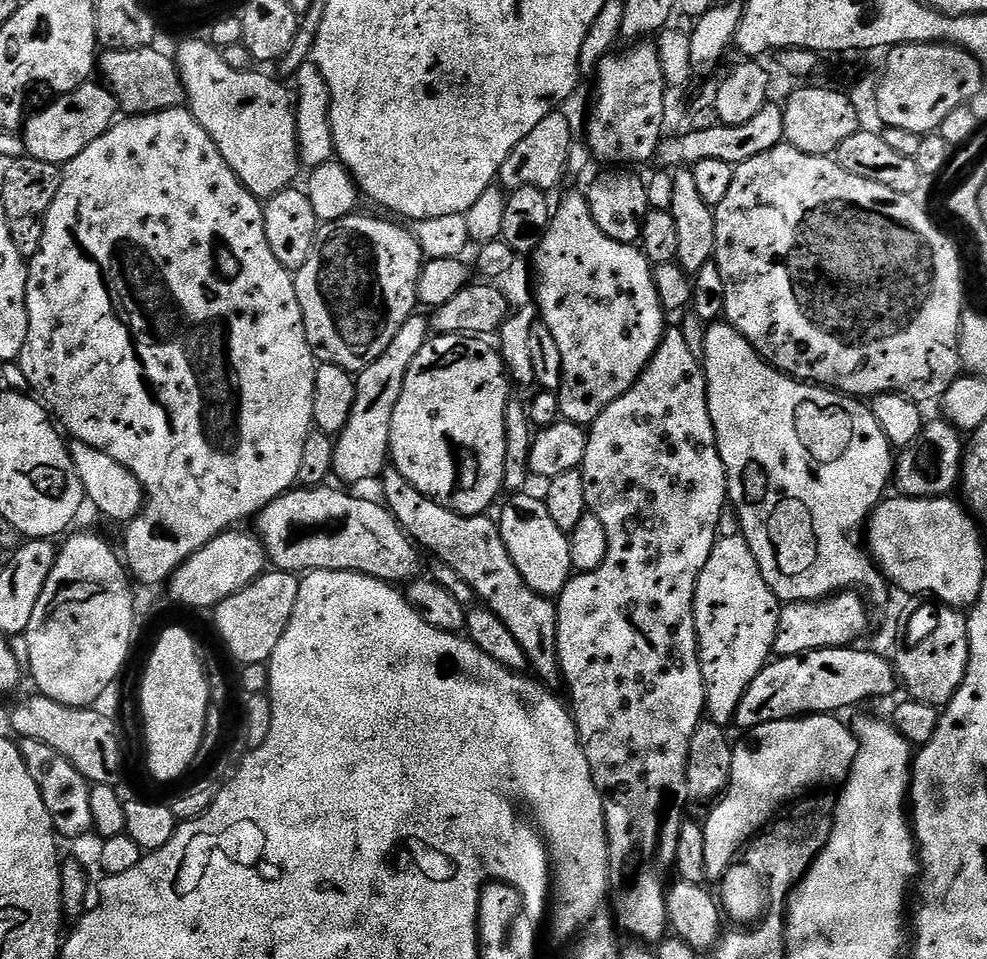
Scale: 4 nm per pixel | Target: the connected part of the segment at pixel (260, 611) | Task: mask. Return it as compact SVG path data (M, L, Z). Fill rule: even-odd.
M265 571L263 576L252 581L221 604L216 605L216 628L228 647L228 652L241 665L267 664L278 646L278 638L286 630L294 614L294 602L298 602L301 577L295 572Z

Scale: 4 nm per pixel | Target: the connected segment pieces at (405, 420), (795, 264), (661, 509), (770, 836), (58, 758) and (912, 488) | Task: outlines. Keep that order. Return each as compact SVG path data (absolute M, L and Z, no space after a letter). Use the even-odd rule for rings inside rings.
M433 335L418 350L418 358L410 362L394 418L390 418L391 463L423 496L463 516L487 513L504 487L510 377L499 351L488 343L478 336Z
M781 142L777 148L766 150L766 154L758 154L746 162L735 165L736 173L734 182L730 182L730 190L726 193L726 198L722 198L720 204L715 205L716 213L716 254L714 263L720 268L722 278L726 282L726 306L724 316L727 323L732 324L752 343L754 350L758 352L763 360L768 361L772 367L786 376L791 376L797 380L811 382L817 386L831 388L833 392L843 392L844 395L853 398L871 398L883 392L899 392L901 396L907 396L909 400L925 402L924 400L939 401L950 390L950 386L962 374L960 362L960 323L966 311L964 305L964 278L960 270L960 256L952 245L951 240L939 232L934 221L928 217L928 212L916 201L915 195L907 196L898 194L898 190L890 190L890 186L878 186L878 182L870 182L866 178L858 178L858 174L850 174L850 170L842 170L842 166L836 163L832 156L811 156L802 150L792 147L787 142Z
M674 326L669 327L664 333L664 340L658 346L658 350L650 358L650 362L644 367L644 373L637 378L634 386L630 386L630 390L626 394L622 394L614 402L610 402L610 406L606 406L606 410L602 410L602 414L587 429L588 445L586 446L586 454L584 455L584 463L582 471L584 473L584 485L586 486L586 502L588 503L588 511L595 514L598 518L602 518L602 526L606 526L606 538L608 539L608 553L606 554L606 562L602 562L602 566L598 566L598 570L593 572L582 572L573 575L567 586L561 590L558 599L555 601L556 613L560 621L558 622L558 650L560 651L560 670L562 673L563 683L568 683L568 696L570 701L570 711L576 722L576 729L580 735L580 745L584 747L586 754L586 762L590 762L592 767L592 777L596 783L596 789L600 791L600 796L604 800L604 825L608 831L608 886L610 889L610 908L614 913L615 923L618 925L621 933L629 932L629 937L643 940L645 942L659 942L669 935L670 925L668 922L668 889L669 885L664 884L664 875L670 873L676 867L676 855L678 854L678 836L684 825L686 813L684 813L684 804L689 803L688 787L686 786L686 766L688 765L688 755L690 754L690 742L694 738L694 732L698 730L702 717L706 712L708 699L706 698L706 690L704 689L704 679L702 678L702 666L700 665L700 647L698 646L698 634L696 633L696 611L694 610L694 598L696 597L696 579L700 577L702 566L706 566L706 558L710 558L710 550L714 550L718 539L718 531L716 527L720 524L720 515L724 512L724 504L729 503L728 499L728 471L720 457L718 450L718 442L716 441L716 431L714 430L714 422L710 418L710 410L708 409L708 380L704 377L704 366L702 360L694 356L686 344L686 338L683 337L681 329Z
M812 794L801 799L791 809L793 812L789 816L781 815L747 845L746 862L751 868L760 871L767 883L768 895L773 901L783 901L791 893L807 874L808 867L818 858L826 842L830 842L830 834L836 821L836 800L820 795L824 794Z
M23 738L19 741L19 746L31 777L38 782L38 788L46 802L46 810L50 810L50 818L57 833L61 837L84 836L87 832L91 833L94 813L90 810L92 784L88 779L58 750L54 750L54 746L38 742L38 738Z
M947 418L929 419L920 436L903 449L894 460L894 488L899 495L910 498L934 498L955 493L962 480L965 437Z

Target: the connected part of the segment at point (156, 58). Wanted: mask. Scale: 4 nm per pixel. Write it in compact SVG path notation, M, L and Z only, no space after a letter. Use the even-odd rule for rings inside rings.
M159 47L151 48L113 48L104 50L98 56L98 76L105 88L116 99L119 111L128 116L145 116L151 112L165 112L171 108L181 107L185 103L184 83L180 71L176 68L175 59L164 52L159 52Z

